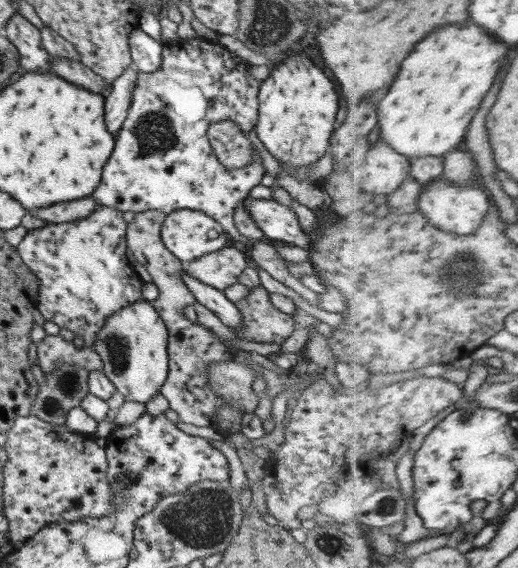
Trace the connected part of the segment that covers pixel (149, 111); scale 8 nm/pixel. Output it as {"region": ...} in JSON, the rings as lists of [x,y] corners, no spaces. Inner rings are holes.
{"region":[[[199,37],[164,44],[160,52],[160,65],[153,72],[139,71],[136,74],[126,117],[114,138],[114,147],[107,164],[103,166],[100,181],[90,197],[97,204],[113,207],[122,213],[130,210],[135,214],[155,209],[166,215],[179,209],[198,210],[218,222],[229,239],[250,244],[247,237],[237,232],[232,216],[234,207],[246,198],[249,189],[260,184],[265,173],[262,160],[254,149],[251,163],[241,169],[225,169],[212,153],[206,137],[209,125],[219,121],[234,122],[246,136],[254,127],[261,80],[248,74],[250,66],[224,47],[216,45],[216,42],[209,44]]]}

